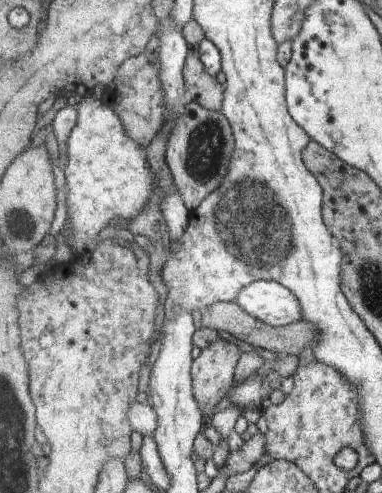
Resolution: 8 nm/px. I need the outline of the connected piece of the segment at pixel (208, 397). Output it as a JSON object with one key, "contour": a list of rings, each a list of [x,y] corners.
{"contour":[[[219,339],[194,360],[194,395],[203,414],[214,414],[224,405],[223,398],[236,382],[241,354],[235,342]]]}

